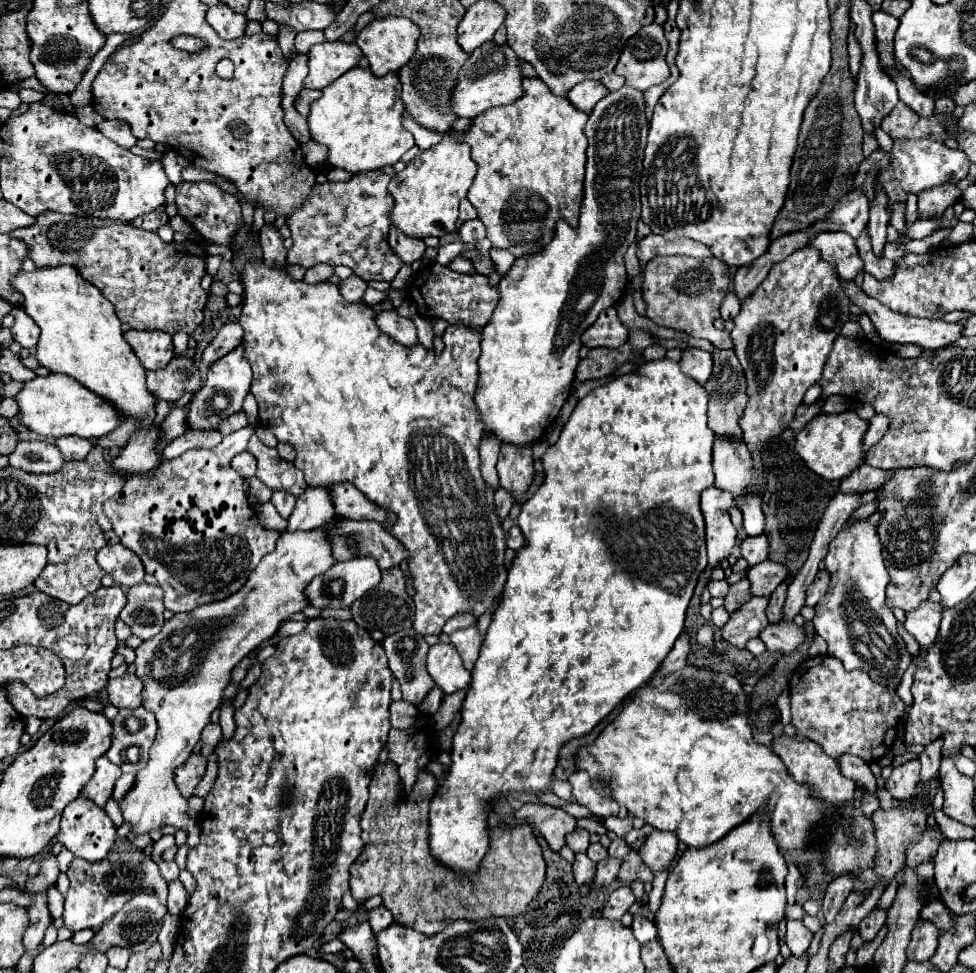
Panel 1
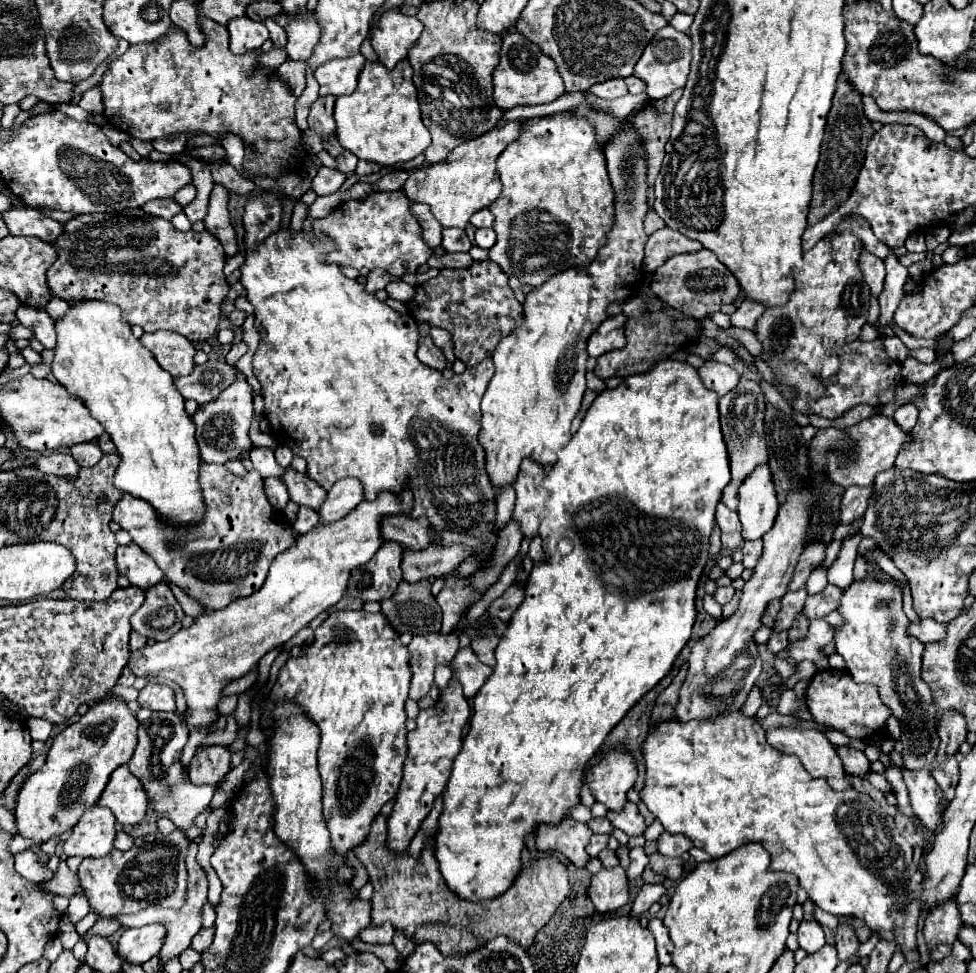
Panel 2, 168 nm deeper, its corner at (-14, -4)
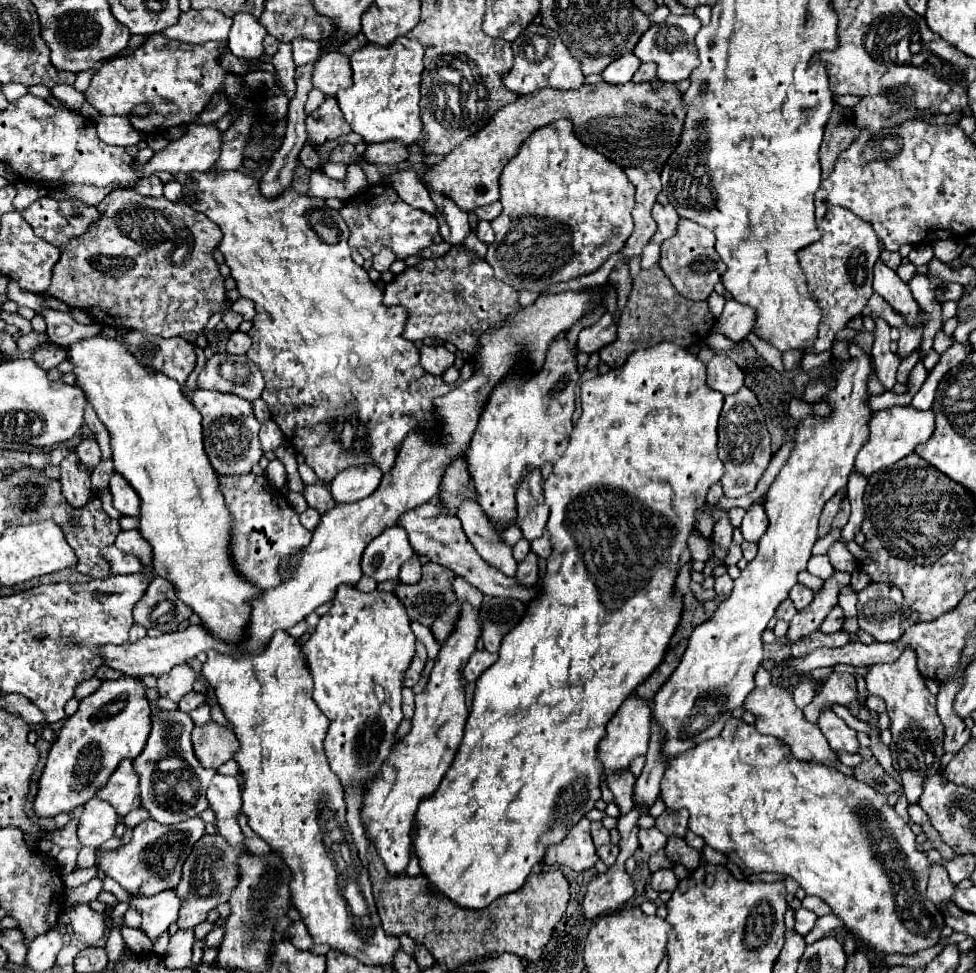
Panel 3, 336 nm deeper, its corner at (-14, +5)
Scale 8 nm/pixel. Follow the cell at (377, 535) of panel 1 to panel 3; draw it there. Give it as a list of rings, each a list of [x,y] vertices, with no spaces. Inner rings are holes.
[[[414,553],[400,569],[400,581],[402,583],[416,583],[420,579],[422,573],[422,565],[420,565],[420,557]]]

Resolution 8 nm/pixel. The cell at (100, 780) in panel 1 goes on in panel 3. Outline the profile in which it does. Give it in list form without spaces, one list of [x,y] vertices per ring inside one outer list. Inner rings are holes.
[[[122,759],[116,771],[110,775],[108,783],[98,791],[98,797],[108,801],[120,817],[134,809],[140,809],[140,787],[138,773],[130,759]]]

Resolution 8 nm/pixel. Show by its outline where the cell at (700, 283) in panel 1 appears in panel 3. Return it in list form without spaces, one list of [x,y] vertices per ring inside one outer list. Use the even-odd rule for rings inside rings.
[[[680,219],[676,235],[662,243],[658,265],[666,273],[674,289],[682,297],[692,301],[706,301],[714,291],[714,285],[720,283],[722,275],[726,273],[726,265],[722,263],[720,255],[714,251],[714,233],[696,223],[690,223],[688,219]]]

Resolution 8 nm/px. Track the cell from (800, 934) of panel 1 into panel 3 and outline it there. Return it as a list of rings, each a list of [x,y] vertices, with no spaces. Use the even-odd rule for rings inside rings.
[[[798,909],[796,911],[796,931],[800,933],[800,935],[806,935],[806,933],[810,933],[812,929],[814,929],[814,925],[816,925],[816,915],[812,913],[812,911],[808,911],[808,909]]]

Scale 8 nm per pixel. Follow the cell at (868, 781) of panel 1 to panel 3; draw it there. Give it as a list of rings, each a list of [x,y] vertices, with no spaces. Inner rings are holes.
[[[834,711],[822,713],[822,719],[818,719],[818,727],[836,753],[858,753],[860,745],[856,739],[856,731],[850,729]]]

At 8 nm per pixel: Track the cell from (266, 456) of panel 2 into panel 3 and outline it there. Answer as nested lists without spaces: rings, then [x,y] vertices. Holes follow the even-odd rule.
[[[266,421],[260,429],[260,445],[262,445],[262,451],[274,451],[280,447],[280,443],[284,441],[284,435],[282,431],[278,429],[278,425],[274,421]]]

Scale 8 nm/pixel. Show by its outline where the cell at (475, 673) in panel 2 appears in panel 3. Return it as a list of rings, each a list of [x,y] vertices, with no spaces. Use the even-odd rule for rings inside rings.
[[[482,649],[482,651],[474,651],[472,655],[470,655],[470,659],[468,659],[468,663],[464,665],[464,679],[468,681],[468,683],[474,683],[492,663],[496,663],[496,655],[494,653],[488,653],[486,649]]]

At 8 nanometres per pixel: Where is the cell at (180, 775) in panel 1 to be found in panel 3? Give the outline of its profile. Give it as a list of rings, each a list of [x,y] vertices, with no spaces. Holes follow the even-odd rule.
[[[214,721],[192,731],[192,745],[196,759],[206,769],[218,769],[220,765],[230,761],[240,749],[234,731],[230,727],[216,725]]]

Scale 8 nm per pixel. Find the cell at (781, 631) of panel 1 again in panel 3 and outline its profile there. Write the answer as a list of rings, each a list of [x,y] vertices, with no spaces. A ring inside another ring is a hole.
[[[834,607],[828,617],[822,621],[820,625],[820,631],[822,633],[836,633],[842,629],[842,623],[844,623],[844,611],[840,607]]]

